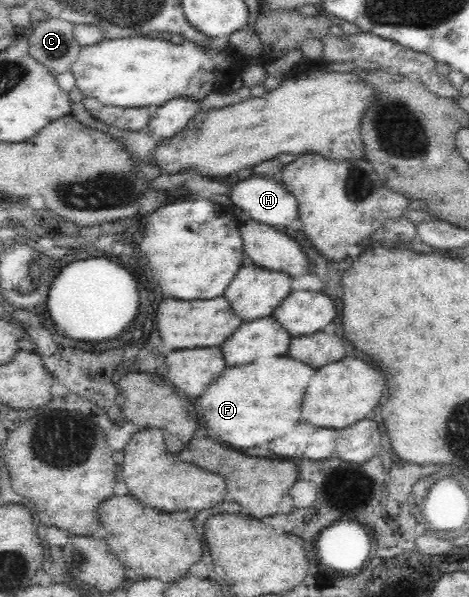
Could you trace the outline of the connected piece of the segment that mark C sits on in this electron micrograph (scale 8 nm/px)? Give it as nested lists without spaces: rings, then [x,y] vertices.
[[[50,16],[38,20],[28,30],[28,54],[54,76],[70,71],[82,46],[72,35],[71,22]]]

